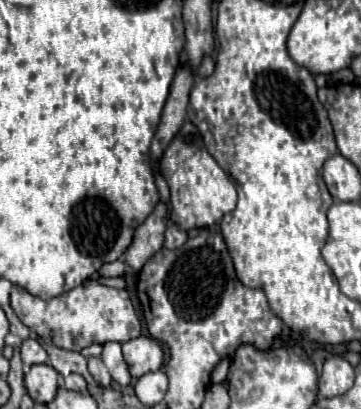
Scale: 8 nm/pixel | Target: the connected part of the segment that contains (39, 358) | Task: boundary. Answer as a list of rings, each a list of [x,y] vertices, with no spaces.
[[[31,336],[31,338],[23,340],[23,344],[21,344],[21,358],[23,358],[23,364],[27,364],[27,366],[43,364],[43,362],[47,362],[47,352],[43,350],[41,342],[35,336]]]

